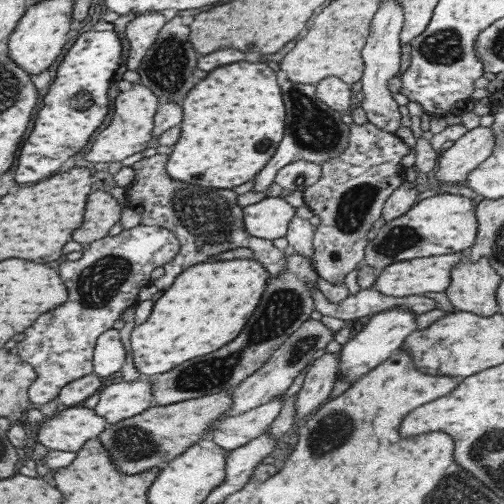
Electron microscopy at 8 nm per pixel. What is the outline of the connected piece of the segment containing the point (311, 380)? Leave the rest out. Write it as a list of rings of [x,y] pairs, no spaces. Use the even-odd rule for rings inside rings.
[[[340,352],[324,353],[308,368],[303,387],[298,393],[299,416],[296,421],[319,409],[330,398],[339,372],[340,355]]]

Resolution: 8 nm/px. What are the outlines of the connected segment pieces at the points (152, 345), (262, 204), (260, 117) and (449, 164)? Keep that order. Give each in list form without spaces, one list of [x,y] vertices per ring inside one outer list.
[[[250,256],[244,260],[212,260],[186,270],[180,276],[180,280],[176,280],[176,284],[166,291],[164,298],[157,300],[152,318],[145,324],[136,326],[132,333],[133,356],[139,372],[142,376],[155,378],[192,358],[216,352],[222,346],[234,342],[244,332],[252,314],[258,310],[264,292],[271,286],[271,277],[271,272],[266,266],[258,260],[251,259]]]
[[[266,197],[257,204],[245,208],[247,229],[263,239],[278,240],[288,236],[298,208],[284,197]]]
[[[238,62],[232,66],[222,66],[214,70],[204,82],[200,82],[184,102],[186,120],[182,124],[182,138],[176,144],[176,150],[169,160],[169,171],[173,177],[203,187],[219,189],[238,188],[254,180],[266,164],[274,158],[280,148],[280,142],[286,136],[286,102],[282,86],[278,82],[276,70],[268,64]]]
[[[479,125],[467,130],[450,148],[441,151],[435,177],[442,184],[467,180],[469,172],[492,154],[496,143],[492,127]]]

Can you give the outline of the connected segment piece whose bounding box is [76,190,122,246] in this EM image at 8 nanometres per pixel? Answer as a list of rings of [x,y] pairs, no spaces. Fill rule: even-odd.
[[[102,190],[92,194],[88,206],[88,220],[80,232],[76,232],[76,242],[89,246],[106,238],[112,228],[122,220],[122,204],[112,194]]]

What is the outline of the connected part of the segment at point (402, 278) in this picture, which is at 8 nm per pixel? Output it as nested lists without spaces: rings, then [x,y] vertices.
[[[465,252],[446,256],[430,256],[396,262],[385,267],[377,277],[372,288],[386,296],[407,297],[422,296],[428,292],[444,292],[450,284],[452,268],[467,255]]]

